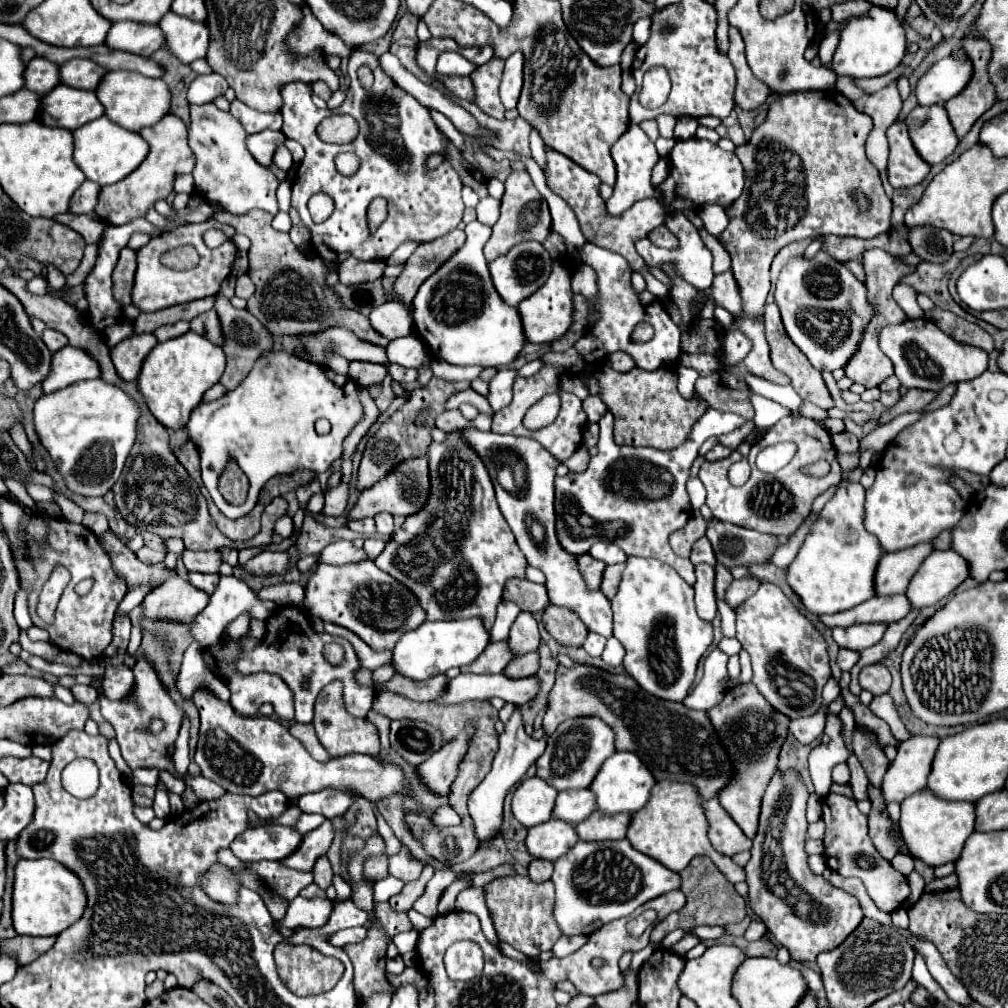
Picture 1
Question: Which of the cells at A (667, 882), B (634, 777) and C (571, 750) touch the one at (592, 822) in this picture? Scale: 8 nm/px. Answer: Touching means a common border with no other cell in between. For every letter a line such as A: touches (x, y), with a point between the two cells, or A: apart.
A: touches (602, 840)
B: touches (611, 814)
C: apart

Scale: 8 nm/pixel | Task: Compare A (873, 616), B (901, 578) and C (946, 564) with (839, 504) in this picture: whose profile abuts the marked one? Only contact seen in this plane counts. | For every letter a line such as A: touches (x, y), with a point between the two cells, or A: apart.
A: touches (848, 608)
B: touches (875, 572)
C: apart

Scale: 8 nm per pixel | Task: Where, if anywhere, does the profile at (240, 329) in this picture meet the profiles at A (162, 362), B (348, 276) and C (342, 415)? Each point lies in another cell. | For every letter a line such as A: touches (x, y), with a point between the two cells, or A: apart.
A: touches (225, 362)
B: apart
C: touches (251, 368)

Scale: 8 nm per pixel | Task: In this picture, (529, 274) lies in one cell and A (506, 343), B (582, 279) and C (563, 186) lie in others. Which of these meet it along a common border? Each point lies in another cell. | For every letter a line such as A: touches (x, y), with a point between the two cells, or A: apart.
A: touches (496, 289)
B: apart
C: apart

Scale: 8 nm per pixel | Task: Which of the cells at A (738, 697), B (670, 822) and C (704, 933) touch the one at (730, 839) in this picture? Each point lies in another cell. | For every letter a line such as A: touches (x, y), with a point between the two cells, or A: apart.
A: touches (732, 818)
B: touches (707, 833)
C: apart

